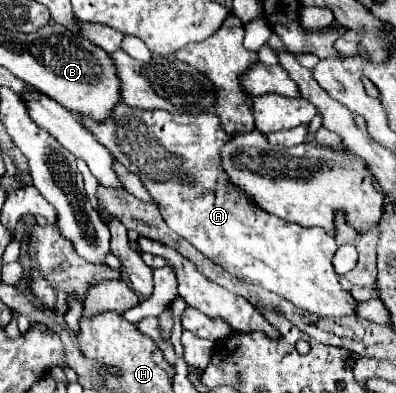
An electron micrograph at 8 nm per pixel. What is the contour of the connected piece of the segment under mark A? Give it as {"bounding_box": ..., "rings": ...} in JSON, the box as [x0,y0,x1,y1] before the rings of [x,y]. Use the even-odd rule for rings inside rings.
{"bounding_box":[79,102,355,316],"rings":[[[119,102],[111,116],[103,122],[89,116],[79,118],[83,126],[133,174],[137,174],[157,202],[167,226],[181,238],[191,242],[201,254],[205,254],[213,264],[227,270],[231,276],[257,284],[269,292],[279,294],[301,310],[315,312],[319,316],[353,316],[355,300],[339,284],[339,276],[333,272],[333,254],[337,244],[331,234],[321,228],[305,228],[267,212],[259,212],[241,192],[235,192],[219,168],[219,150],[229,136],[223,132],[219,118],[215,114],[195,114],[183,116],[165,110],[139,110],[125,102]]]}

